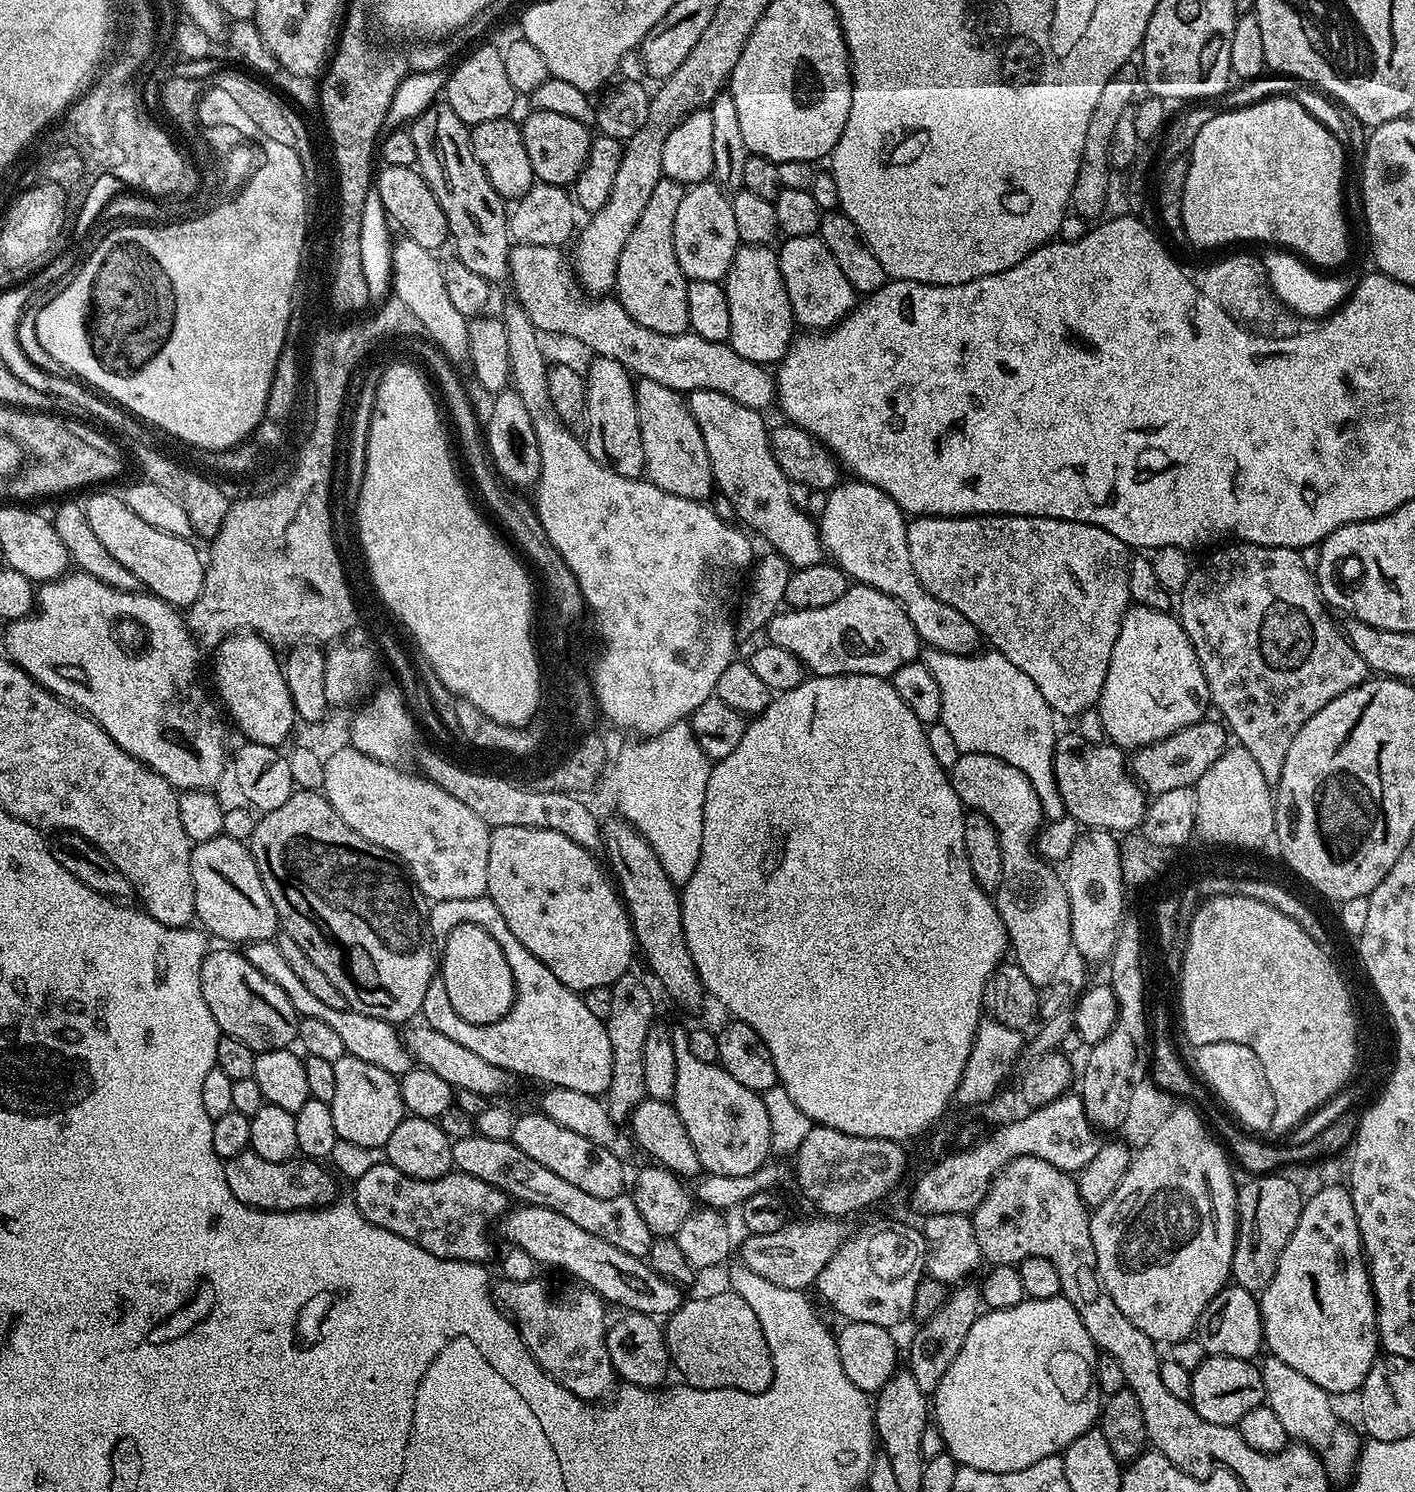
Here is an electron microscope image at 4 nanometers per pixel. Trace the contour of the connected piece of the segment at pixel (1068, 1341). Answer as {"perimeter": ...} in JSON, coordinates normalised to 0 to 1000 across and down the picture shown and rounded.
{"perimeter":[[[751,868],[730,871],[724,870],[722,874],[714,878],[698,878],[693,881],[679,902],[676,910],[671,917],[666,922],[665,928],[660,934],[660,953],[666,958],[666,964],[669,973],[676,979],[676,982],[688,985],[700,985],[700,987],[716,987],[725,985],[731,980],[736,980],[736,977],[751,974],[753,971],[765,961],[767,961],[777,952],[779,943],[779,934],[775,930],[775,916],[776,914],[776,904],[775,900],[767,894],[767,889],[765,889],[765,883],[762,883],[762,878],[759,878],[757,873]]]}

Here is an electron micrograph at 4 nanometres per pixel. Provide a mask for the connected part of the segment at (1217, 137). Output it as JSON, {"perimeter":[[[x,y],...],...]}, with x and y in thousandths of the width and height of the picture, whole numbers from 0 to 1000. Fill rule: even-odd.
{"perimeter":[[[899,64],[897,67],[890,67],[888,70],[882,70],[880,72],[873,72],[871,75],[860,74],[855,79],[855,82],[852,82],[852,84],[849,84],[849,87],[847,87],[847,92],[844,92],[841,101],[838,105],[840,109],[840,116],[838,117],[838,122],[835,127],[835,149],[839,158],[840,164],[846,164],[848,166],[862,166],[864,164],[871,164],[873,161],[894,161],[896,165],[904,165],[907,168],[912,168],[917,172],[921,173],[925,178],[929,178],[933,181],[944,181],[947,176],[953,172],[953,147],[950,145],[950,99],[947,97],[947,94],[935,83],[933,80],[929,80],[920,70],[916,67],[912,67],[910,64]]]}

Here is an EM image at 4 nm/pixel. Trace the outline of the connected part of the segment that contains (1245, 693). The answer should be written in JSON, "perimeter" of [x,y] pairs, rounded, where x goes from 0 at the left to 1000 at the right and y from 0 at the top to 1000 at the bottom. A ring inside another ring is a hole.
{"perimeter":[[[871,363],[869,365],[871,365],[869,366],[869,367],[860,367],[859,369],[857,369],[860,369],[860,370],[855,371],[854,373],[849,377],[849,378],[846,377],[845,380],[843,380],[841,387],[838,387],[838,393],[833,398],[833,408],[834,405],[833,415],[834,416],[834,419],[838,422],[838,425],[841,428],[841,430],[847,438],[848,446],[851,450],[851,454],[854,458],[854,466],[855,467],[856,471],[858,473],[859,477],[860,475],[860,476],[865,479],[865,481],[864,481],[864,485],[869,489],[873,498],[876,499],[876,501],[881,503],[883,505],[886,505],[886,508],[889,511],[889,513],[892,513],[892,519],[895,519],[895,524],[901,527],[905,524],[905,519],[906,519],[906,511],[909,511],[909,503],[912,503],[912,497],[914,497],[914,492],[917,492],[917,489],[920,489],[920,487],[923,487],[923,484],[926,484],[926,481],[929,481],[929,479],[931,479],[931,476],[934,476],[934,473],[937,473],[940,471],[943,471],[943,468],[946,468],[948,465],[951,465],[951,462],[959,461],[959,460],[960,460],[963,456],[967,455],[968,448],[967,448],[965,446],[965,444],[963,444],[963,441],[960,441],[960,436],[957,436],[957,433],[954,433],[954,430],[950,427],[949,423],[948,423],[948,422],[946,420],[946,418],[943,418],[943,417],[939,414],[939,408],[937,407],[933,399],[933,395],[929,388],[928,384],[926,383],[925,379],[924,381],[923,379],[922,379],[922,375],[920,373],[919,373],[921,372],[919,372],[917,368],[904,367],[903,366],[889,366],[888,365],[880,365],[878,363]]]}

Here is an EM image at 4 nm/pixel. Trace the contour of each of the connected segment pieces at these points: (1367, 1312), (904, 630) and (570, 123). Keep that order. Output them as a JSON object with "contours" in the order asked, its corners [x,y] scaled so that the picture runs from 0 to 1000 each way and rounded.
{"contours":[[[[947,794],[937,795],[937,798],[931,798],[922,804],[917,822],[914,824],[914,827],[912,827],[912,832],[909,832],[909,838],[906,838],[906,843],[903,843],[903,851],[900,851],[900,857],[898,857],[898,862],[895,862],[893,866],[890,867],[889,871],[893,887],[893,899],[898,908],[902,909],[906,913],[909,913],[909,916],[917,918],[917,921],[920,921],[920,924],[926,924],[926,926],[929,926],[929,929],[934,929],[934,932],[937,932],[940,934],[944,934],[944,933],[960,934],[962,929],[965,926],[965,921],[968,921],[968,916],[972,912],[974,908],[974,893],[972,891],[972,871],[967,856],[967,845],[964,844],[960,816],[957,814],[955,800],[952,796]]],[[[603,391],[587,406],[577,408],[557,408],[551,409],[541,420],[542,428],[558,436],[568,444],[574,453],[624,453],[629,454],[639,445],[648,442],[652,437],[652,430],[646,417],[643,417],[642,410],[635,402],[626,399],[623,395],[618,395],[611,391]]],[[[378,74],[374,76],[367,83],[367,89],[369,95],[372,97],[372,104],[375,105],[377,119],[382,123],[404,124],[411,114],[418,97],[419,89],[416,84],[406,79],[400,79],[400,76],[389,76]]]]}

